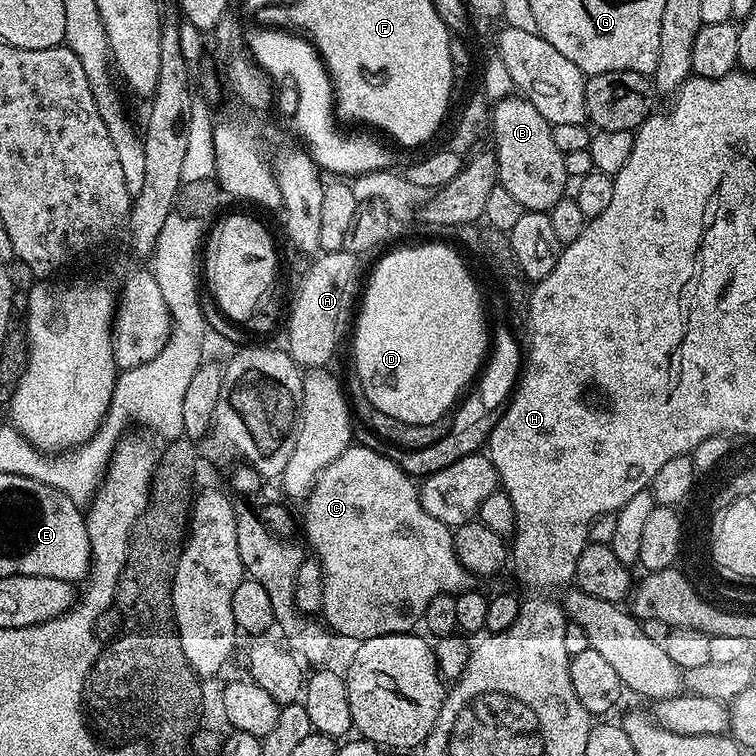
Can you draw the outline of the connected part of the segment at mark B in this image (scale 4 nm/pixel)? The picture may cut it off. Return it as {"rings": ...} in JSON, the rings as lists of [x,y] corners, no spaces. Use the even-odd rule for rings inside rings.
{"rings":[[[519,94],[503,96],[490,108],[492,136],[496,139],[496,179],[499,187],[511,194],[525,212],[551,212],[558,202],[565,199],[570,188],[566,174],[564,152],[554,146],[552,125],[534,105]]]}

